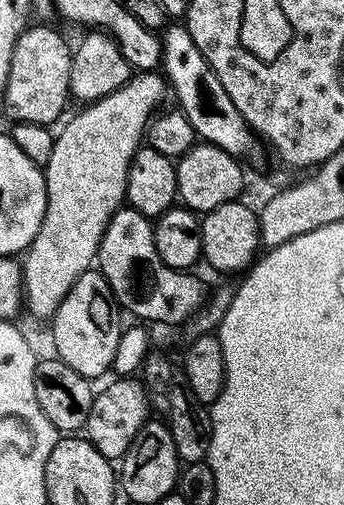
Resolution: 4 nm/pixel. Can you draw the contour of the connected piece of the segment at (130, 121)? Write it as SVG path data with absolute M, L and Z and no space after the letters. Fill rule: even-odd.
M155 70L151 72L135 71L128 82L124 82L124 86L120 86L120 90L116 90L112 94L108 94L104 98L95 100L93 104L87 104L78 112L70 121L67 119L61 125L62 129L57 129L54 137L54 145L52 146L52 158L48 158L48 162L44 165L44 175L46 178L46 209L44 210L44 218L40 222L40 230L36 234L34 241L30 243L29 248L24 253L24 259L21 261L22 270L22 290L24 293L25 311L30 311L38 320L49 321L53 317L54 312L60 306L60 302L64 302L64 298L68 294L68 290L72 290L74 283L80 278L80 274L91 271L92 265L95 263L98 255L98 247L100 246L100 238L104 234L104 230L108 226L108 222L112 218L112 214L123 207L126 198L126 178L132 158L137 154L138 149L143 147L146 127L149 126L152 117L163 107L162 99L168 96L168 85L165 75L161 71Z

